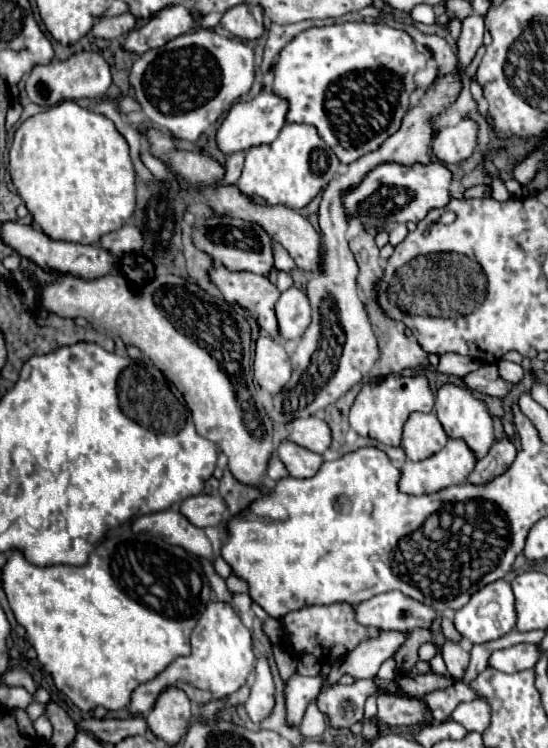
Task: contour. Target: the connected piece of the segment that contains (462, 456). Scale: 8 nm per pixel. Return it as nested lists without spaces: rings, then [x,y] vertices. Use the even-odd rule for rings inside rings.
[[[451,438],[443,450],[433,454],[431,458],[425,458],[421,462],[405,462],[401,468],[401,480],[399,480],[399,490],[405,494],[431,494],[439,492],[441,488],[453,486],[453,484],[463,484],[469,476],[469,472],[475,468],[475,452],[465,444],[465,440]]]

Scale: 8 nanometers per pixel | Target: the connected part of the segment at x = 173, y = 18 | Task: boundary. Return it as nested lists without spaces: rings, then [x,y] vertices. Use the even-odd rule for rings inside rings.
[[[183,4],[167,6],[159,14],[151,16],[147,22],[139,22],[135,30],[131,30],[125,38],[125,50],[143,54],[151,48],[159,48],[167,44],[171,38],[177,38],[181,34],[187,34],[195,30],[197,20],[201,16],[195,16],[185,8]]]

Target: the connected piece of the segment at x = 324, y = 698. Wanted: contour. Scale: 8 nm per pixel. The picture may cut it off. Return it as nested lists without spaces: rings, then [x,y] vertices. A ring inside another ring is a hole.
[[[355,680],[351,686],[337,684],[321,690],[317,704],[323,714],[329,714],[333,728],[351,728],[355,722],[363,722],[365,700],[371,694],[381,692],[373,680]]]

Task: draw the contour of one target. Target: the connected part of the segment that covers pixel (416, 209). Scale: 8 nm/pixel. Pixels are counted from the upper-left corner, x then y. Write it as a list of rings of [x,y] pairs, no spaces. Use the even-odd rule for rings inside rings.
[[[383,162],[375,166],[357,186],[347,192],[345,210],[349,216],[361,220],[367,230],[379,230],[387,226],[387,222],[417,223],[427,216],[429,210],[443,208],[451,200],[449,188],[453,182],[451,170],[443,162],[415,162],[411,166],[403,166],[397,162]]]

